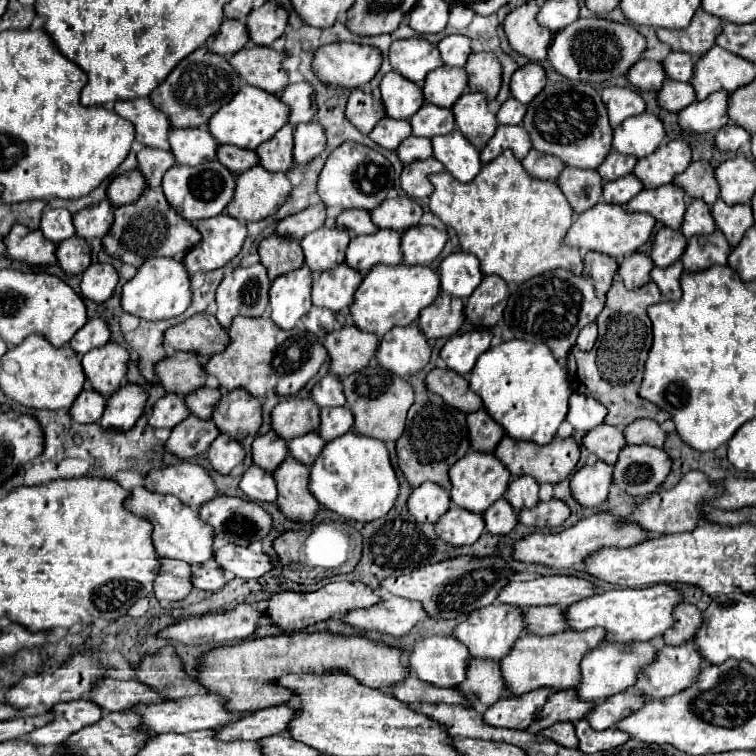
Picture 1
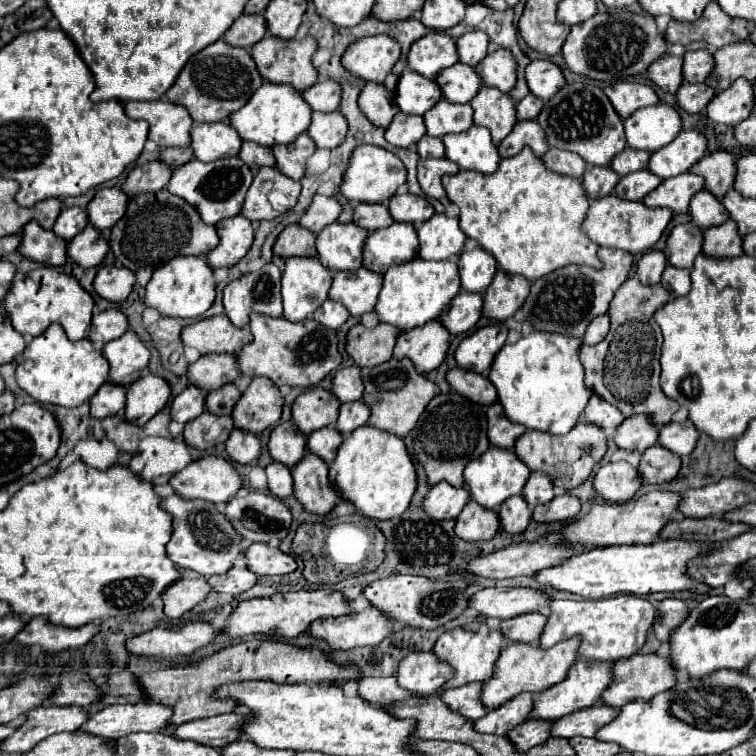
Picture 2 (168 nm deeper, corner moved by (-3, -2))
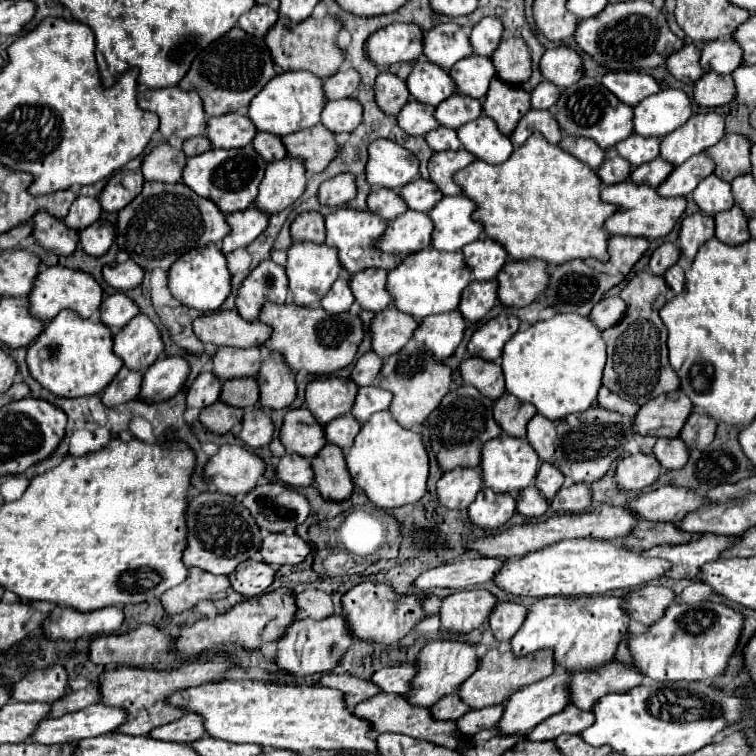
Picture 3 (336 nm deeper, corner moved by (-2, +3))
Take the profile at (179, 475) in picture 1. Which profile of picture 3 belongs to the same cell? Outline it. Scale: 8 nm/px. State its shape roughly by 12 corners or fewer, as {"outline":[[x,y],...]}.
{"outline":[[223,445],[203,475],[217,493],[242,499],[265,463],[241,445]]}

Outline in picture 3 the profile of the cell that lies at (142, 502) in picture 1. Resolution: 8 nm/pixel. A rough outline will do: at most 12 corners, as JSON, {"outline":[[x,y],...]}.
{"outline":[[207,491],[185,511],[183,563],[229,575],[261,547],[231,495]]}

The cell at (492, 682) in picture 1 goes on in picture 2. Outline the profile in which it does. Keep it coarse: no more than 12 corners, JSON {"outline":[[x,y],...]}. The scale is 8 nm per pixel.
{"outline":[[482,684],[446,690],[440,698],[474,722],[488,712],[482,708]]}

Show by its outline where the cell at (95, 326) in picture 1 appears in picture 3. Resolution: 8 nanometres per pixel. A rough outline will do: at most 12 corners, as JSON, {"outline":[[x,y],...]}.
{"outline":[[123,293],[109,295],[99,307],[99,321],[123,329],[139,313]]}

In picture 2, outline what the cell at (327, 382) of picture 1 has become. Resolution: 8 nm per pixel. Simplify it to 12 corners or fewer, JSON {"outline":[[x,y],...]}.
{"outline":[[362,368],[336,372],[332,392],[340,402],[362,398]]}

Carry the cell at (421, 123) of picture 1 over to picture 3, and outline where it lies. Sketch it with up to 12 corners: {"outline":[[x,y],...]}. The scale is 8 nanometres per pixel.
{"outline":[[455,93],[437,105],[439,125],[459,129],[483,113],[481,101]]}

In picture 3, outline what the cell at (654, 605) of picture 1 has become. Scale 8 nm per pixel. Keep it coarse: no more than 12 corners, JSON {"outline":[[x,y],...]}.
{"outline":[[541,597],[511,651],[597,669],[627,635],[625,599]]}

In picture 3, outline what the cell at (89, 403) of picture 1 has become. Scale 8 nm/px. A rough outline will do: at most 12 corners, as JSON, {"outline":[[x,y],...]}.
{"outline":[[121,367],[101,401],[117,407],[139,395],[141,373]]}

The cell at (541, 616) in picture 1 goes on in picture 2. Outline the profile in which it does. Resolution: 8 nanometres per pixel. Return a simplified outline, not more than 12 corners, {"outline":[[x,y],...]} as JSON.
{"outline":[[528,612],[502,620],[506,640],[536,644],[544,614]]}

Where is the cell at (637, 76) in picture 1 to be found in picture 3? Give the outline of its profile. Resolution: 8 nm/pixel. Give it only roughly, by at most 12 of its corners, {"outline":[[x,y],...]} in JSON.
{"outline":[[687,43],[665,59],[675,79],[695,83],[703,75],[699,49]]}

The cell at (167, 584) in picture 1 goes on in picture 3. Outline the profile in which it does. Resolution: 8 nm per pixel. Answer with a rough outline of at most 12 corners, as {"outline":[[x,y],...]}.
{"outline":[[197,567],[161,595],[167,613],[223,599],[229,579]]}

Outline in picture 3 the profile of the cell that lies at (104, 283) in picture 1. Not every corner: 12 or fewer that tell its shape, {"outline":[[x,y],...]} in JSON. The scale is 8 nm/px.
{"outline":[[129,259],[105,265],[103,279],[119,291],[141,285],[143,269]]}

